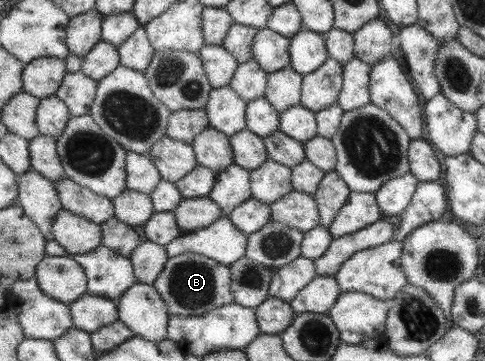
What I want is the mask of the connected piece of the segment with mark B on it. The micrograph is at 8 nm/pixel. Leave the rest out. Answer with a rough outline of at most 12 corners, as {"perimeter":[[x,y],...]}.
{"perimeter":[[188,252],[154,286],[171,315],[236,303],[229,265]]}

